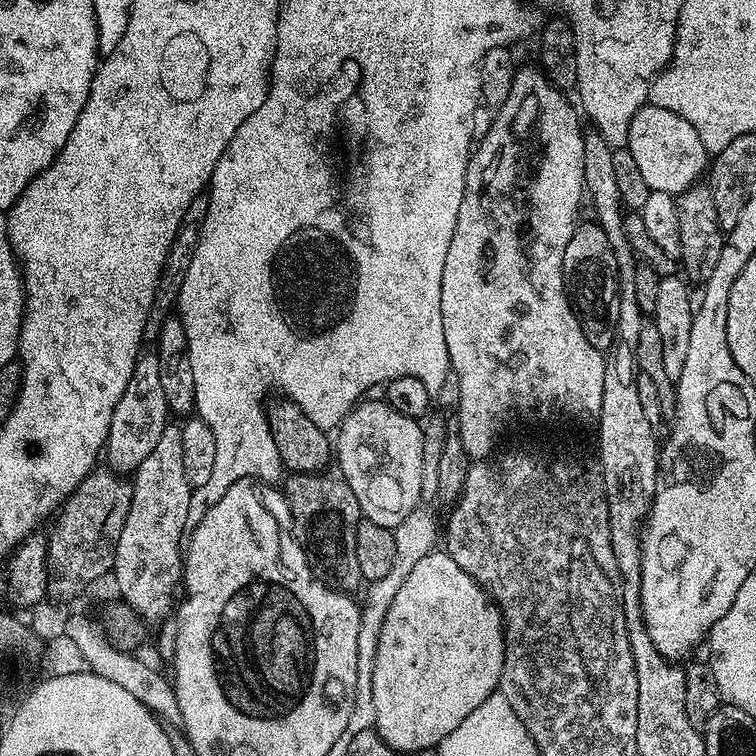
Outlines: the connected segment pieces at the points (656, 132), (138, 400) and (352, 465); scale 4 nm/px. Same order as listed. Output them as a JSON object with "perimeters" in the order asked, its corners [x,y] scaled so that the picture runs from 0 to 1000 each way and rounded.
{"perimeters":[[[[856,136],[839,151],[828,194],[839,204],[858,254],[874,254],[898,261],[907,250],[925,245],[939,221],[939,202],[929,193],[923,172],[897,151],[876,146],[876,140]]],[[[204,468],[187,470],[177,484],[177,495],[172,495],[172,505],[167,505],[167,519],[161,526],[156,526],[156,537],[151,537],[151,553],[146,553],[142,618],[160,627],[179,626],[180,619],[193,611],[198,595],[204,595],[209,579],[214,579],[214,569],[224,558],[225,546],[212,504],[209,474]]],[[[507,528],[485,529],[472,533],[451,554],[442,608],[474,659],[478,684],[522,701],[557,665],[561,567],[556,556],[526,548]]]]}

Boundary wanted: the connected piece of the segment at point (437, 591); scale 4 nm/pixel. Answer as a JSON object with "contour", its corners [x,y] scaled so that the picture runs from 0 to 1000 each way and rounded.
{"contour":[[[573,728],[558,738],[558,743],[548,747],[548,754],[537,759],[537,770],[526,779],[521,796],[516,796],[516,807],[511,807],[511,817],[505,823],[505,839],[500,839],[500,865],[495,865],[495,897],[492,898],[492,927],[497,940],[495,967],[507,976],[526,997],[545,995],[553,997],[565,989],[575,991],[590,976],[590,971],[599,968],[626,939],[632,939],[643,923],[661,909],[664,876],[667,874],[667,823],[661,817],[661,806],[651,798],[649,791],[632,775],[632,770],[601,738],[593,735],[591,729]]]}

